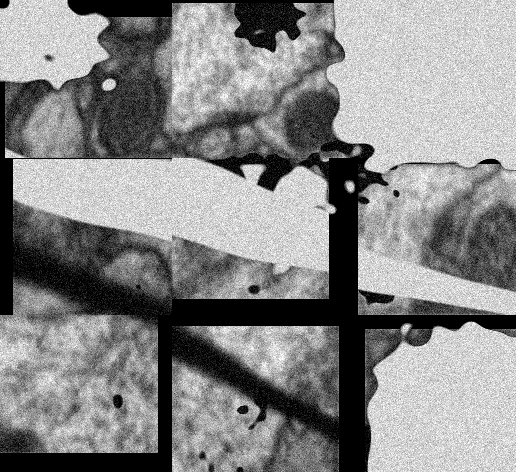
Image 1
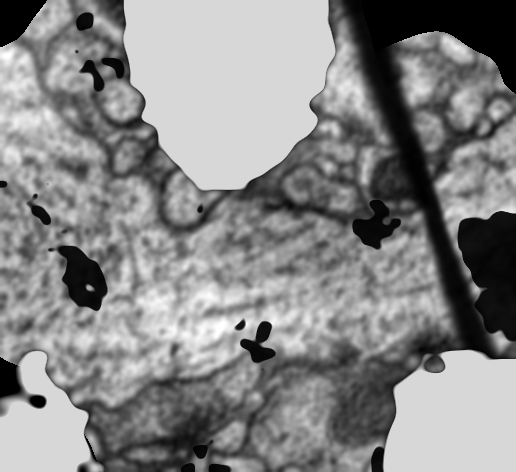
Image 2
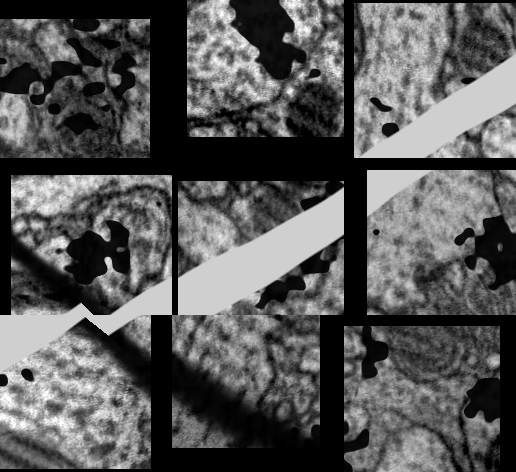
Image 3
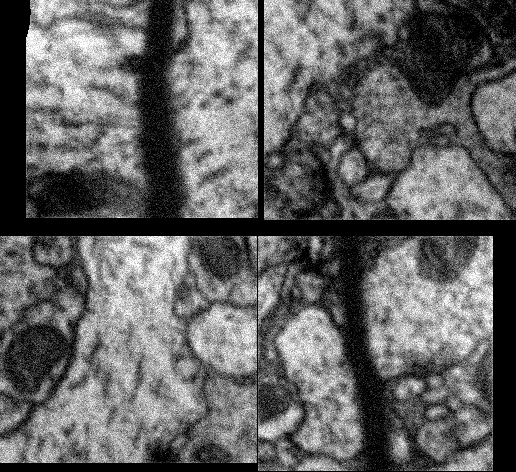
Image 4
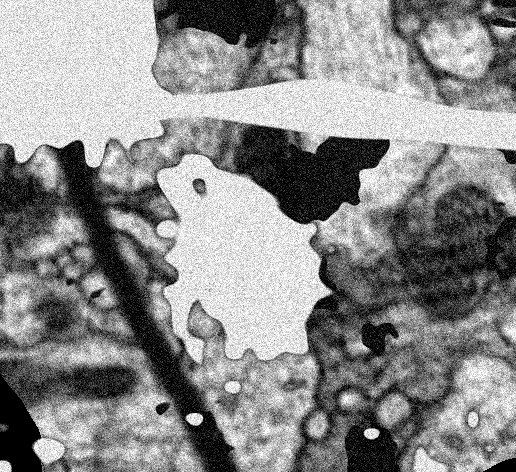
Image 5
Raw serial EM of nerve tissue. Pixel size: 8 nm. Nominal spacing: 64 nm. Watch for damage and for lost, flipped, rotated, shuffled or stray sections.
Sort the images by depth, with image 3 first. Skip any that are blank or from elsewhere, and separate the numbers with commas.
3, 5, 1, 4, 2

